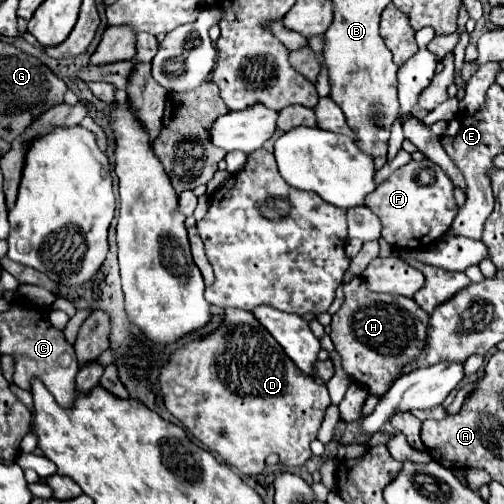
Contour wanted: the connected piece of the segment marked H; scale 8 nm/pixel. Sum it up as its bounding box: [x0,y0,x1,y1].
[330,276,428,394]

